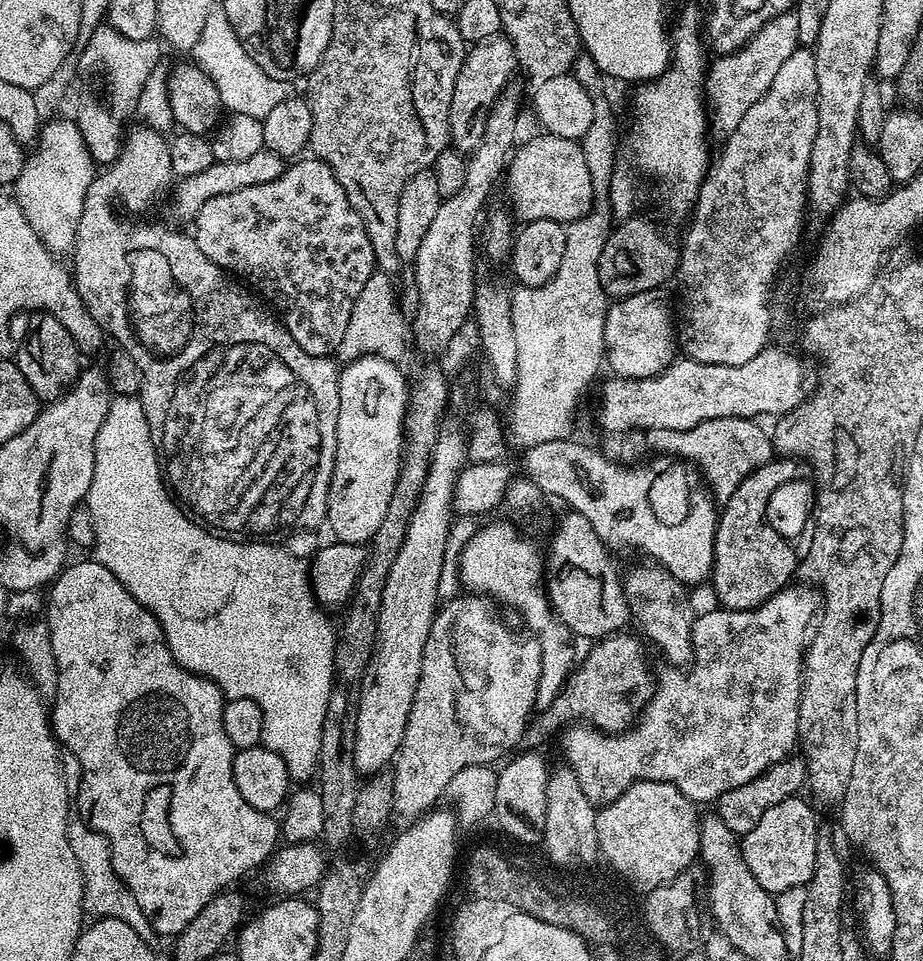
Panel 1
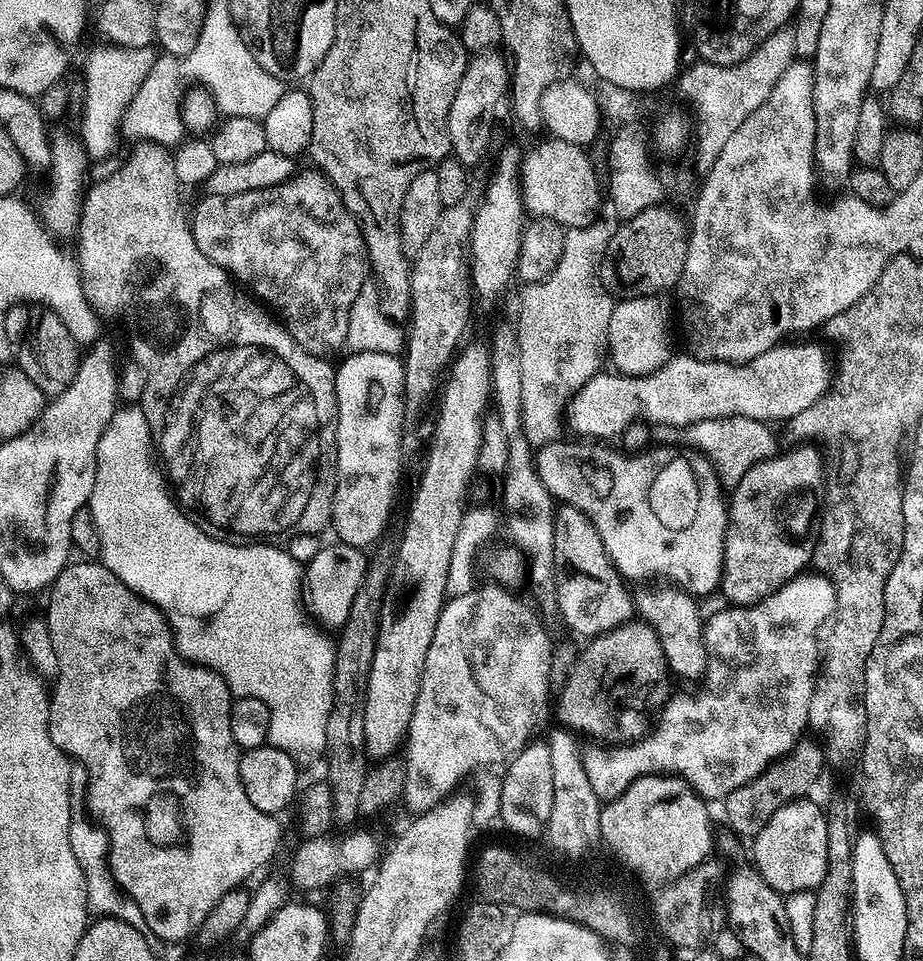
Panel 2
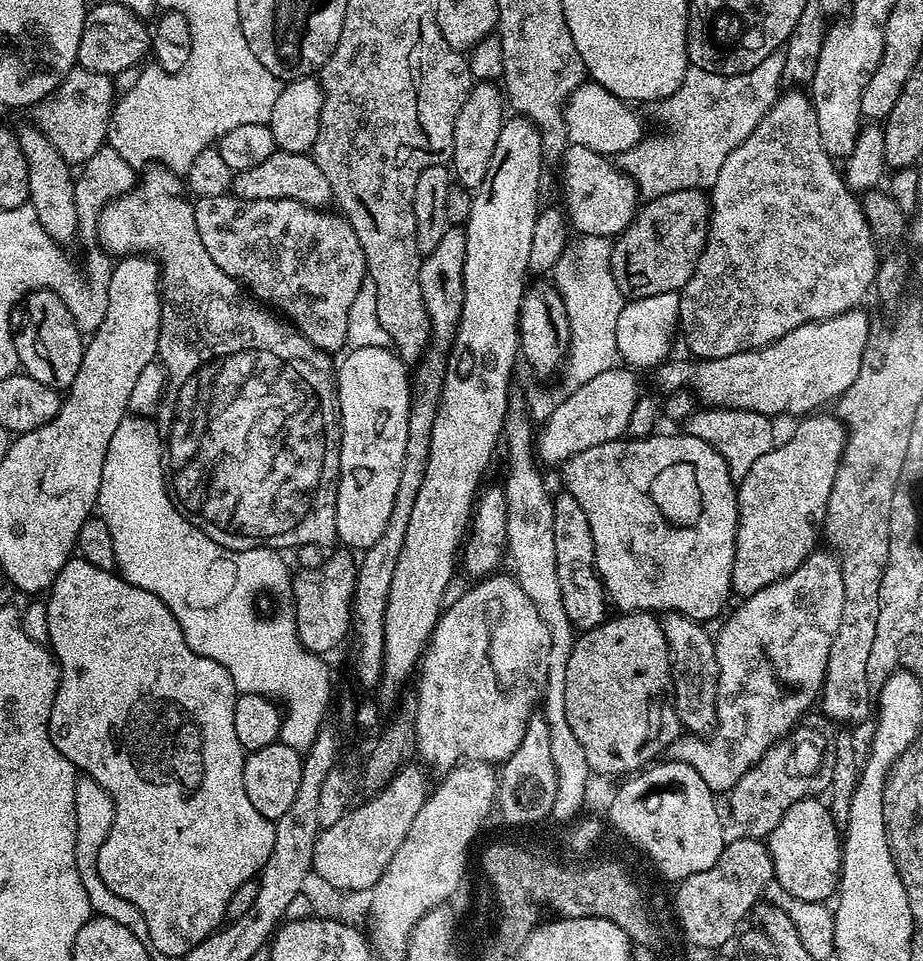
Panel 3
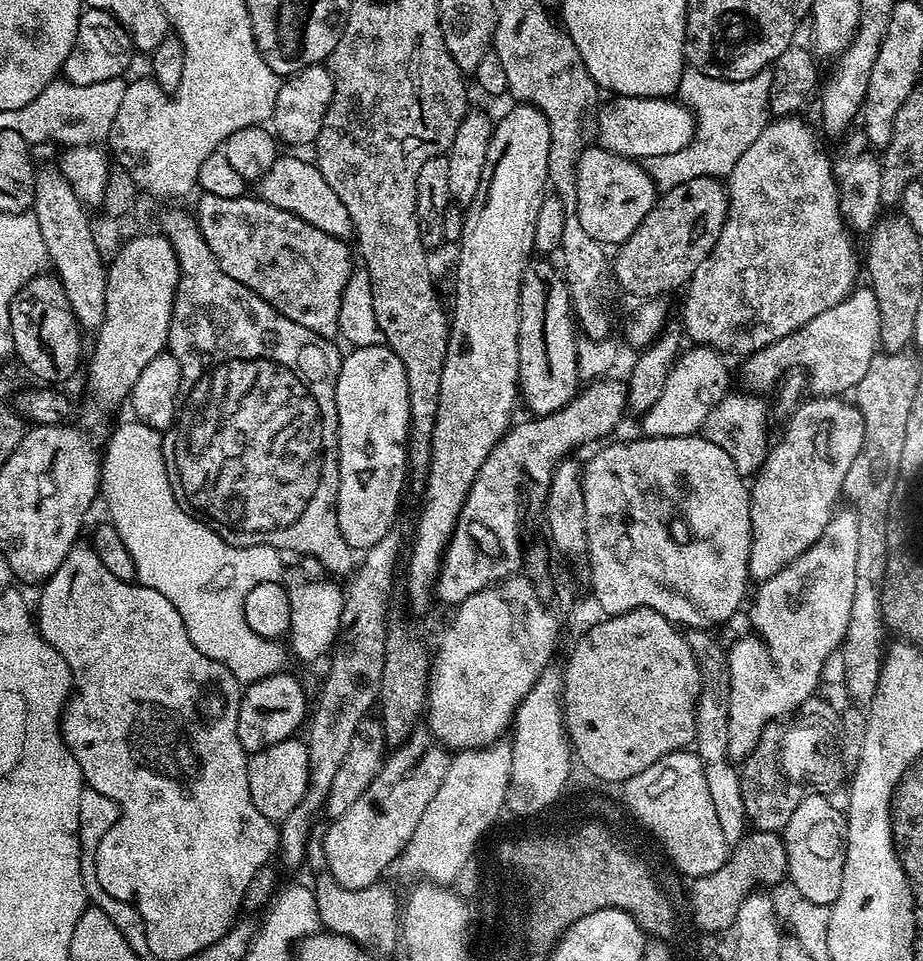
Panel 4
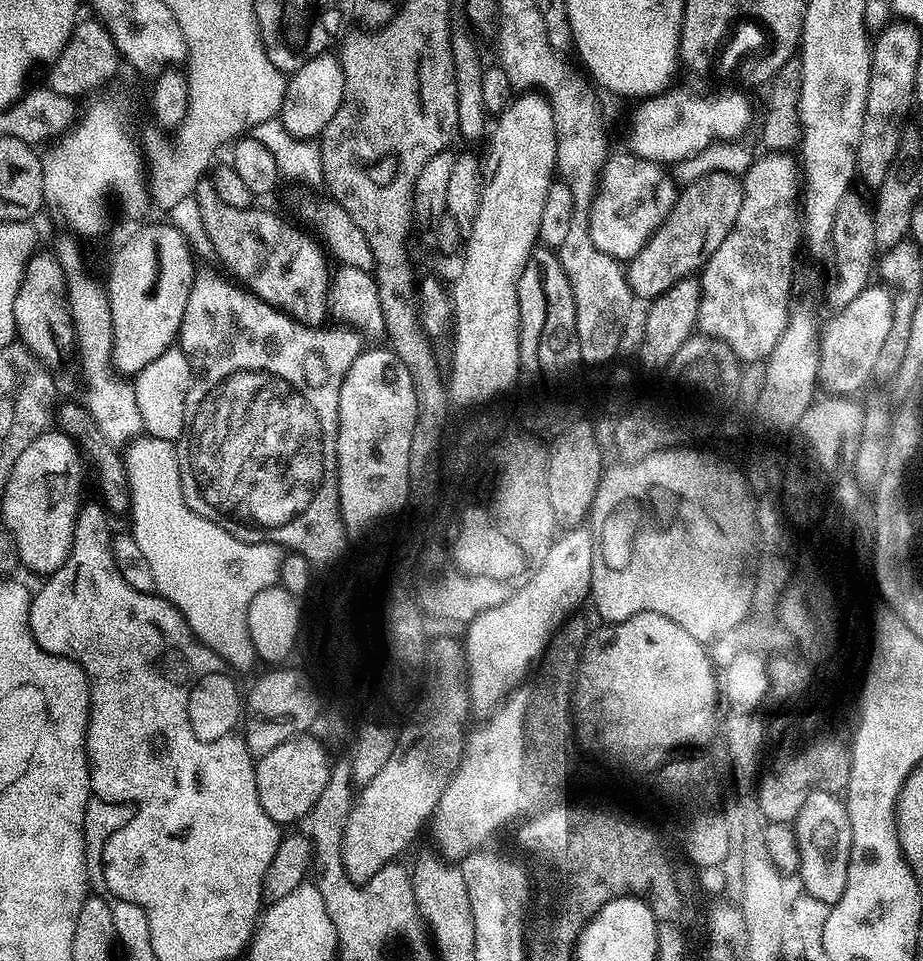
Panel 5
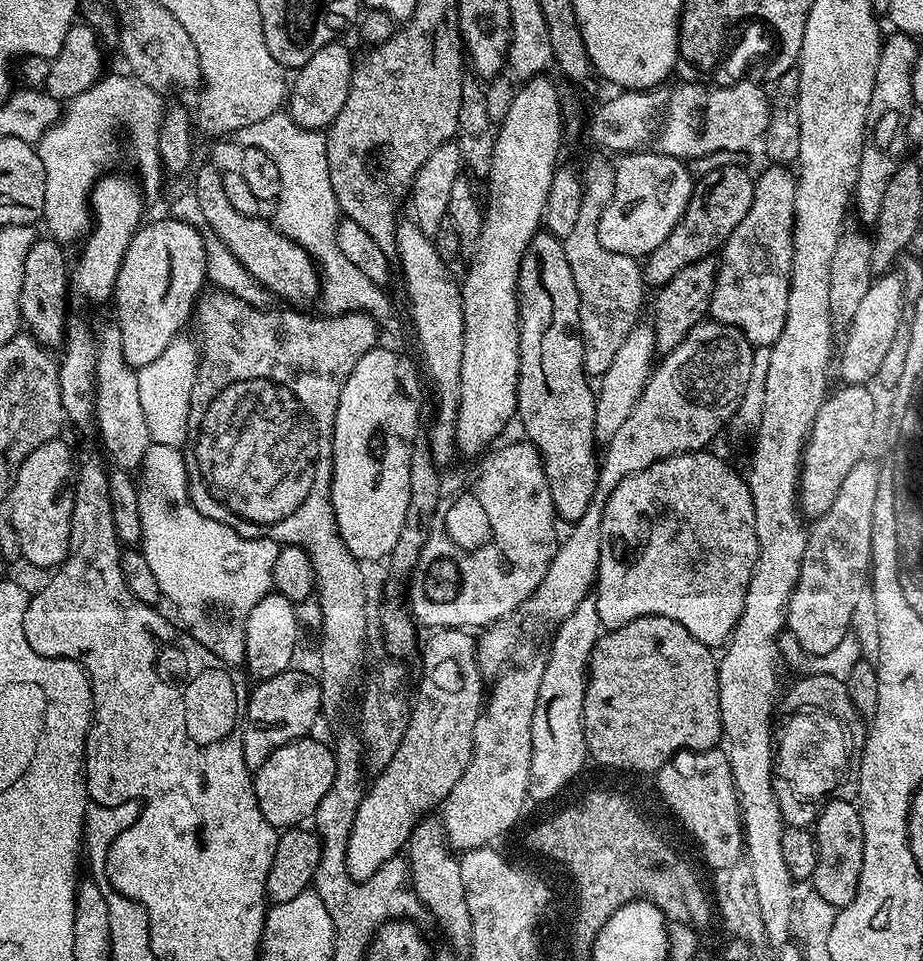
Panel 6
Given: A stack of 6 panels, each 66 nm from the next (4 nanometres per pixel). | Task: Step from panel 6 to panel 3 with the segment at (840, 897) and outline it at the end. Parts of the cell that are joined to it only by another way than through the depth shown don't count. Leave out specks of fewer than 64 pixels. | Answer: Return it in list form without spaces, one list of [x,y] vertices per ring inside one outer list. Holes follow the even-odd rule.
[[[809,798],[794,802],[786,814],[782,814],[782,822],[774,826],[774,830],[766,837],[768,853],[774,866],[774,880],[781,884],[792,900],[805,900],[806,902],[824,902],[828,895],[837,891],[842,871],[842,832],[836,826],[834,818],[828,812],[828,805],[823,799]]]

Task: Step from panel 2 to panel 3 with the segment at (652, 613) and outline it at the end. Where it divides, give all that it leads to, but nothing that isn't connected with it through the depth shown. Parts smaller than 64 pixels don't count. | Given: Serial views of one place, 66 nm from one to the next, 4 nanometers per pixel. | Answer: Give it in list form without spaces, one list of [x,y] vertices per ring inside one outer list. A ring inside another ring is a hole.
[[[665,612],[663,613],[662,619],[660,620],[660,625],[662,626],[662,630],[664,631],[664,637],[666,638],[666,642],[668,643],[668,655],[672,661],[672,671],[674,673],[672,677],[671,687],[676,688],[676,696],[674,695],[674,703],[676,705],[676,713],[678,714],[678,718],[680,719],[681,725],[691,735],[693,736],[702,736],[707,737],[709,733],[715,729],[716,726],[716,695],[718,694],[718,658],[716,657],[716,642],[713,636],[713,633],[710,631],[707,632],[705,625],[701,623],[699,620],[691,620],[689,616],[683,616],[681,612]]]

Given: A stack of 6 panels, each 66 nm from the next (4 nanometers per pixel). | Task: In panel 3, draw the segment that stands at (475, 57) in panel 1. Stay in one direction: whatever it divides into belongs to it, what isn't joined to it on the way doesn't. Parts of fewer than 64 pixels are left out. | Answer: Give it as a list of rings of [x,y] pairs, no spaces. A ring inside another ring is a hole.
[[[492,82],[473,83],[458,118],[454,118],[454,150],[450,161],[450,172],[455,183],[469,190],[482,186],[486,178],[486,166],[494,155],[494,146],[498,146],[498,134],[506,119],[506,100],[501,89]]]

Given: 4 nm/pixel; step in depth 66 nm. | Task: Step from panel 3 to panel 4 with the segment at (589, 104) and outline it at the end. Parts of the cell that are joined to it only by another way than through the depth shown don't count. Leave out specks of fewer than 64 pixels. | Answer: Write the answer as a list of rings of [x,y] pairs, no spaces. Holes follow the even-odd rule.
[[[616,96],[609,104],[601,103],[596,116],[599,147],[629,158],[647,158],[674,154],[692,141],[696,117],[676,98],[655,96]]]

